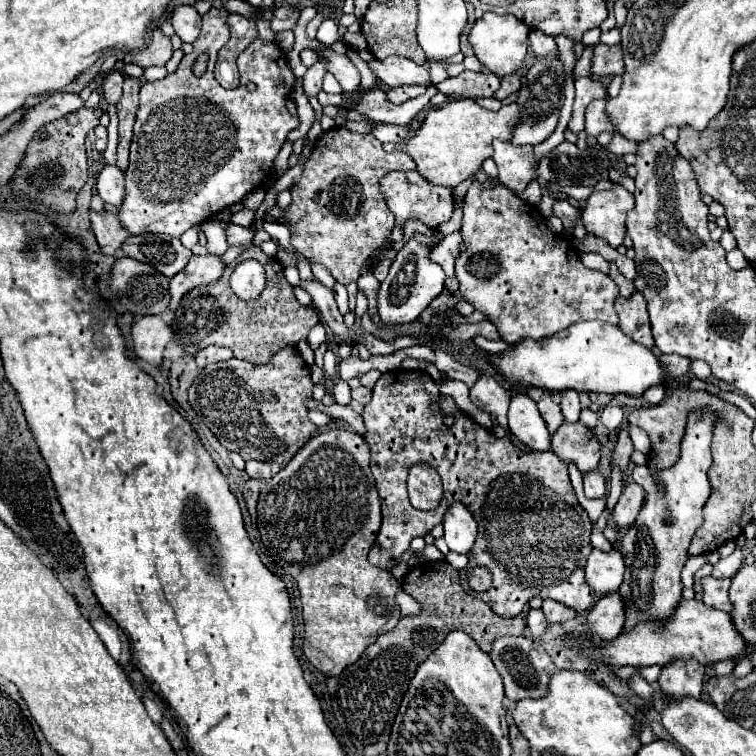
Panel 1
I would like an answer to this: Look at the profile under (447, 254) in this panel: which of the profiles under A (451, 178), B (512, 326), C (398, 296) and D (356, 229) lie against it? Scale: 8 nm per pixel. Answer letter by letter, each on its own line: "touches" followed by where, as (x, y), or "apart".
A: apart
B: touches (458, 253)
C: touches (436, 263)
D: apart

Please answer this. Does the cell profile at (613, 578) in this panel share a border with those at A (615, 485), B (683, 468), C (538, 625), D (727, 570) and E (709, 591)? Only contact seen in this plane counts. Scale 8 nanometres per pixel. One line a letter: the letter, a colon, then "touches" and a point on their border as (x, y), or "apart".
A: apart
B: touches (624, 567)
C: apart
D: apart
E: apart

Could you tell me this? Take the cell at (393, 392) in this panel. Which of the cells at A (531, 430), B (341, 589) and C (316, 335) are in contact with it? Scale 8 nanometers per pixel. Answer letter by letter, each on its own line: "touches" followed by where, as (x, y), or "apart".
A: touches (539, 450)
B: touches (380, 507)
C: apart

